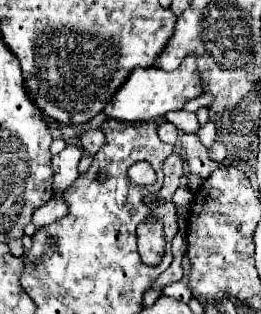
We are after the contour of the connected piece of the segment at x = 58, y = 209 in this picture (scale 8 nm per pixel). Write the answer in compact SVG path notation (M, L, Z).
M53 197L47 207L41 207L35 211L33 215L33 223L43 227L43 225L49 225L49 223L55 223L59 221L61 217L65 217L69 211L67 211L67 203L63 197Z

